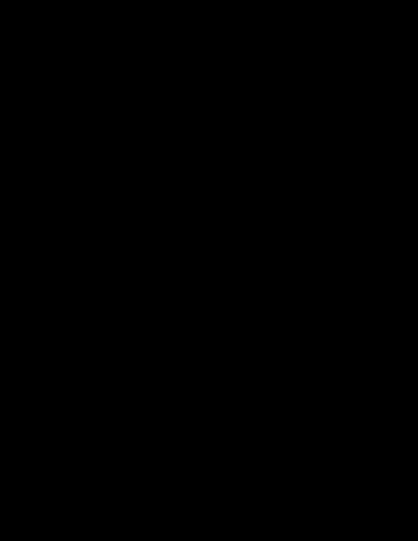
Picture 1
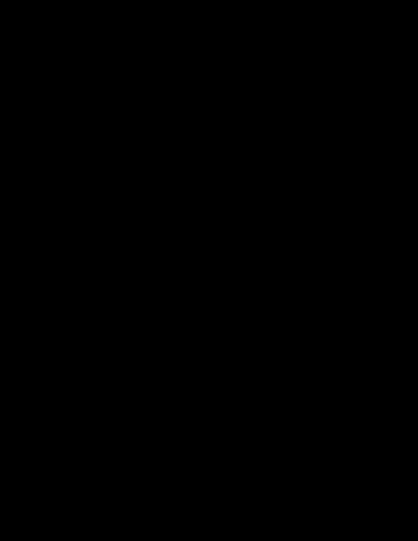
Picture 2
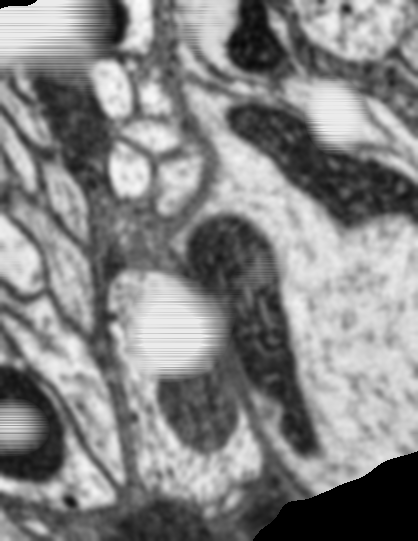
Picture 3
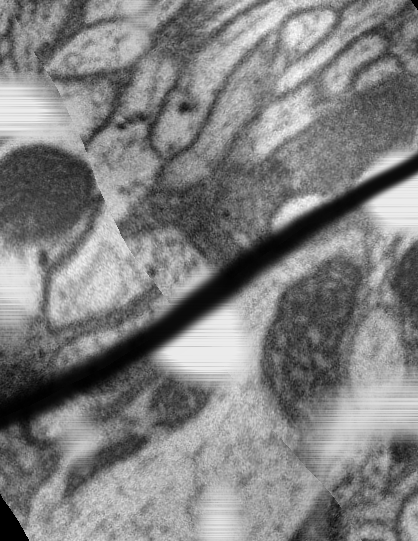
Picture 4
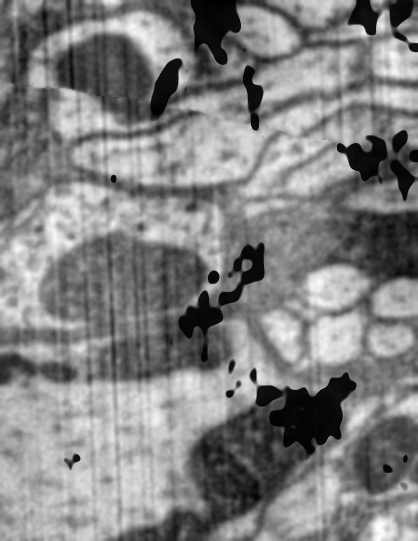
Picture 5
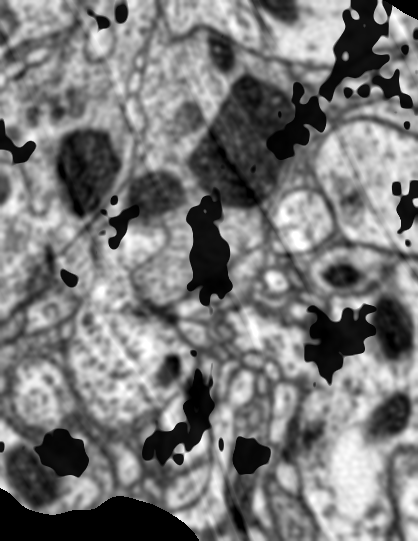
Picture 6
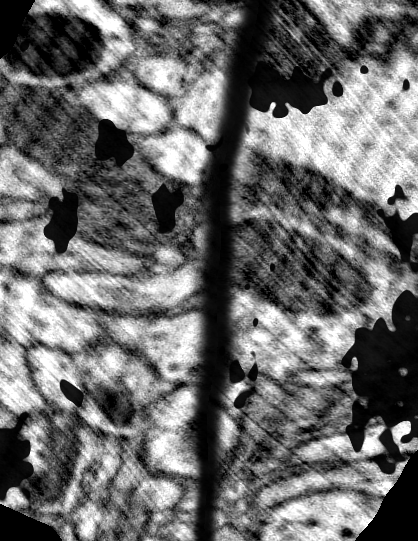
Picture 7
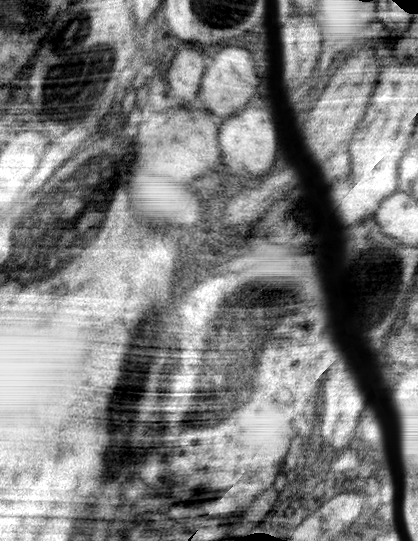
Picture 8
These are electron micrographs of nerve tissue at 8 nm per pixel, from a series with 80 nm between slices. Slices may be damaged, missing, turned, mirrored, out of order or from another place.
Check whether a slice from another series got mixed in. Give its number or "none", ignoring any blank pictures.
6

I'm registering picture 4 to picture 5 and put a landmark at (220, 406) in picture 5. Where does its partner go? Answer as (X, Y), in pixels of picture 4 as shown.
(251, 320)

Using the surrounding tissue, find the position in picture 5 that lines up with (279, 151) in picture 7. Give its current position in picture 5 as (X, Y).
(189, 371)

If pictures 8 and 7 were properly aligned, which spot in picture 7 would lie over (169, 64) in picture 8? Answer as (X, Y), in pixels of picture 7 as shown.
(171, 53)

